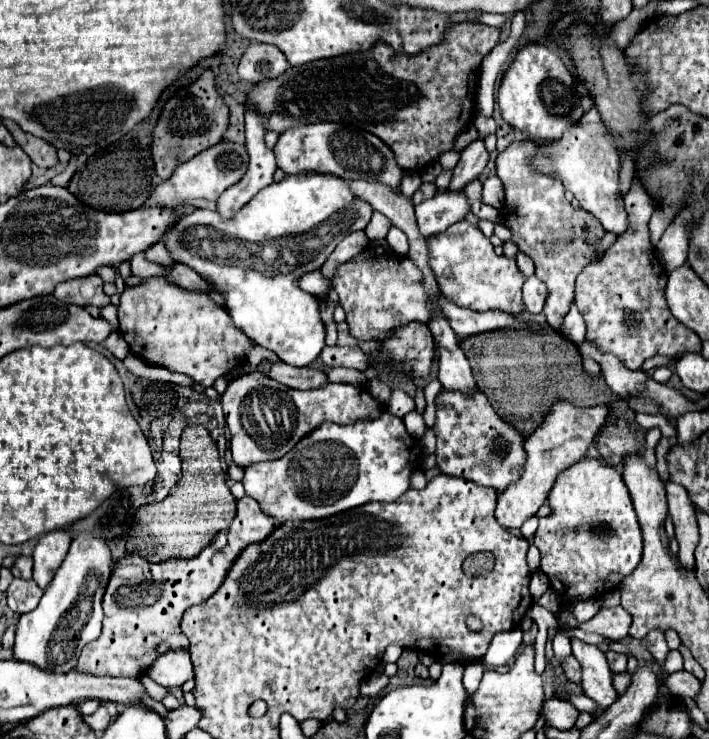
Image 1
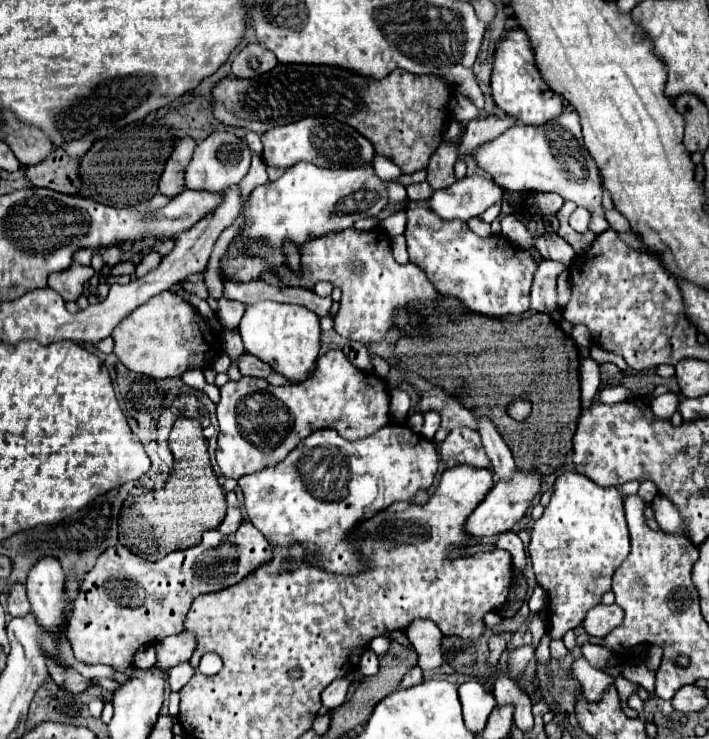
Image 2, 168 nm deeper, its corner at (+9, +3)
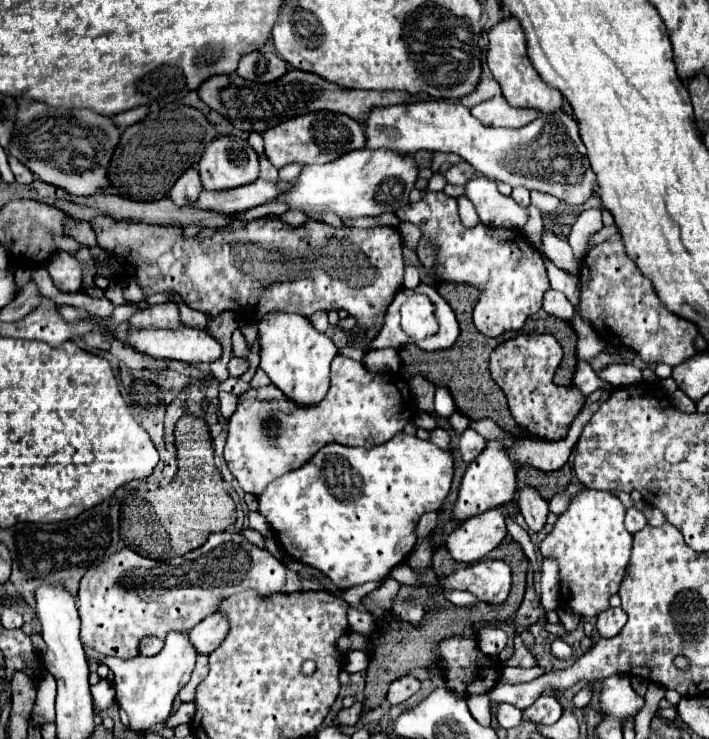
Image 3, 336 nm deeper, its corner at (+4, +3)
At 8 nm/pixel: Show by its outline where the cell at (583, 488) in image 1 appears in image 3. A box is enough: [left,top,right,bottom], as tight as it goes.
[541,487,633,619]

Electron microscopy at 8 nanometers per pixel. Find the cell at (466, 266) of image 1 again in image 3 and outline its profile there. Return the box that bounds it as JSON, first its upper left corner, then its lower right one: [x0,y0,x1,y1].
[397,191,549,337]

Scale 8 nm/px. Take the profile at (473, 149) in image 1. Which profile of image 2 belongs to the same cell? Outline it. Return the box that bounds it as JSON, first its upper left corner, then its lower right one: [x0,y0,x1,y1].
[460,115,516,155]

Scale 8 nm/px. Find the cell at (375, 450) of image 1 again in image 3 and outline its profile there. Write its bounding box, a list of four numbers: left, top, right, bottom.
[257,433,453,589]

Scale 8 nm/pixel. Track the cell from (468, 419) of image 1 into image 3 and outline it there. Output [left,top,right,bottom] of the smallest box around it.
[459,429,485,463]

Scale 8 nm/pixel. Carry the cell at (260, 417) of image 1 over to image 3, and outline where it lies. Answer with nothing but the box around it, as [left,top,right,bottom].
[223,355,411,495]

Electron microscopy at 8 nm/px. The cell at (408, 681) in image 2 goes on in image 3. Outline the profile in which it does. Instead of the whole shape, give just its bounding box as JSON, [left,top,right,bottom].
[387,675,419,705]

